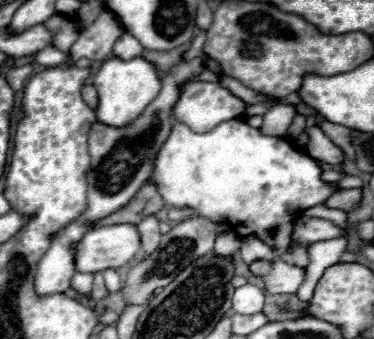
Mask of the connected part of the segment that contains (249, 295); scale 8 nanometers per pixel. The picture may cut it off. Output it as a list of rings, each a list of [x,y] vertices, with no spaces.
[[[242,285],[232,295],[232,311],[240,315],[254,315],[260,313],[264,307],[264,289],[256,285]]]

